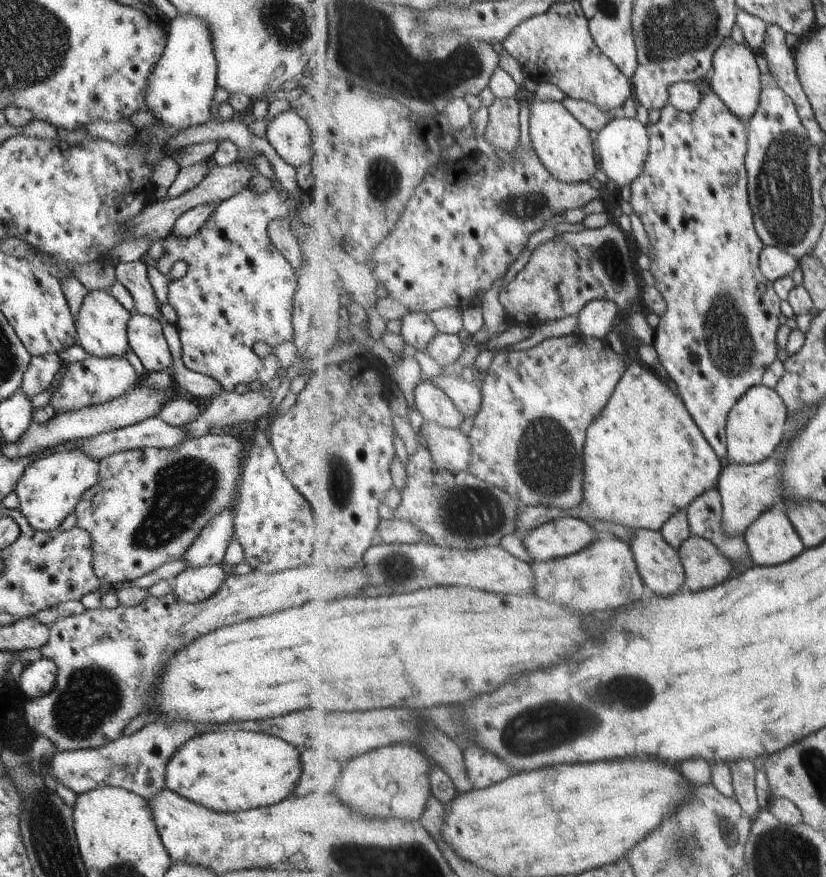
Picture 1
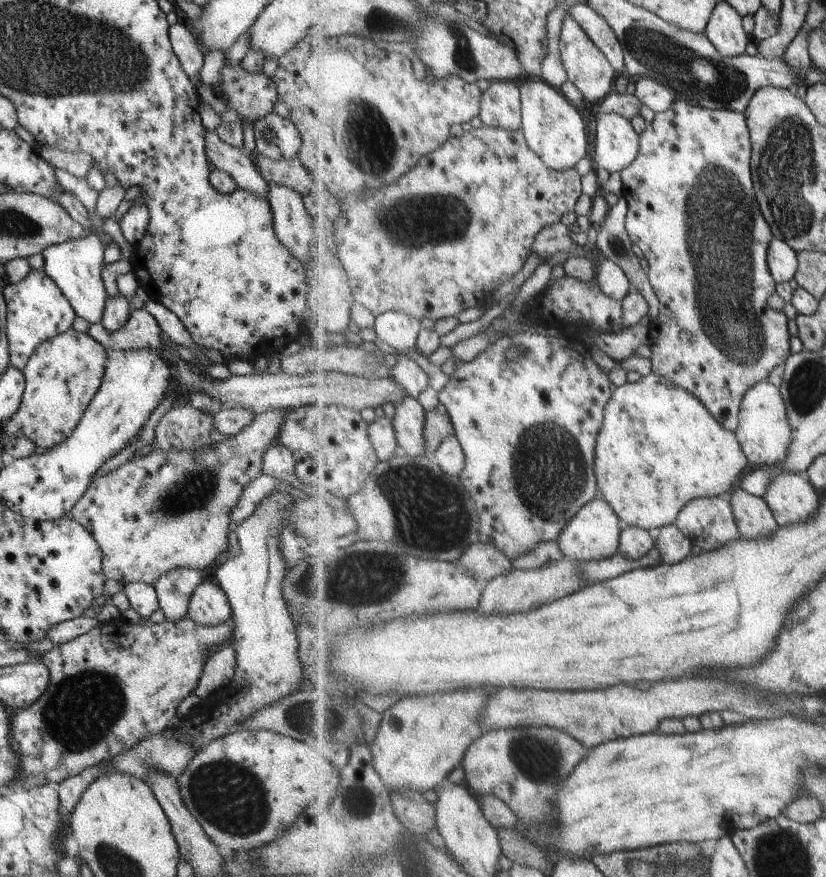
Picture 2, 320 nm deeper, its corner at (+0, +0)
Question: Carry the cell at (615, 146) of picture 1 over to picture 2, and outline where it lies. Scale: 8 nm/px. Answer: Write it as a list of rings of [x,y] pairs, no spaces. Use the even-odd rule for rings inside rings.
[[[598,113],[594,136],[593,169],[621,172],[638,157],[640,134],[630,119],[617,113]]]

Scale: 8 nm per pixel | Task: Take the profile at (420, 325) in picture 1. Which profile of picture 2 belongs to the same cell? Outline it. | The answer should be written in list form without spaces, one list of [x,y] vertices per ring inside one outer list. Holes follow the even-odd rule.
[[[387,311],[376,317],[374,330],[383,341],[386,352],[406,353],[415,349],[421,332],[420,319],[403,311]]]

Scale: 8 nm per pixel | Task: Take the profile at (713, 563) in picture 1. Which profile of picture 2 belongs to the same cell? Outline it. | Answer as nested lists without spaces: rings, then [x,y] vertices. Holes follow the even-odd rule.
[[[675,523],[656,531],[655,542],[663,562],[669,564],[681,562],[696,551],[692,540],[687,538]]]

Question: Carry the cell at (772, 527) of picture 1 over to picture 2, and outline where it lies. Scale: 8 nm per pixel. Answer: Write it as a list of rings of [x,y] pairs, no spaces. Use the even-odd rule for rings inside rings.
[[[738,487],[729,496],[743,538],[759,539],[779,527],[763,497]]]

